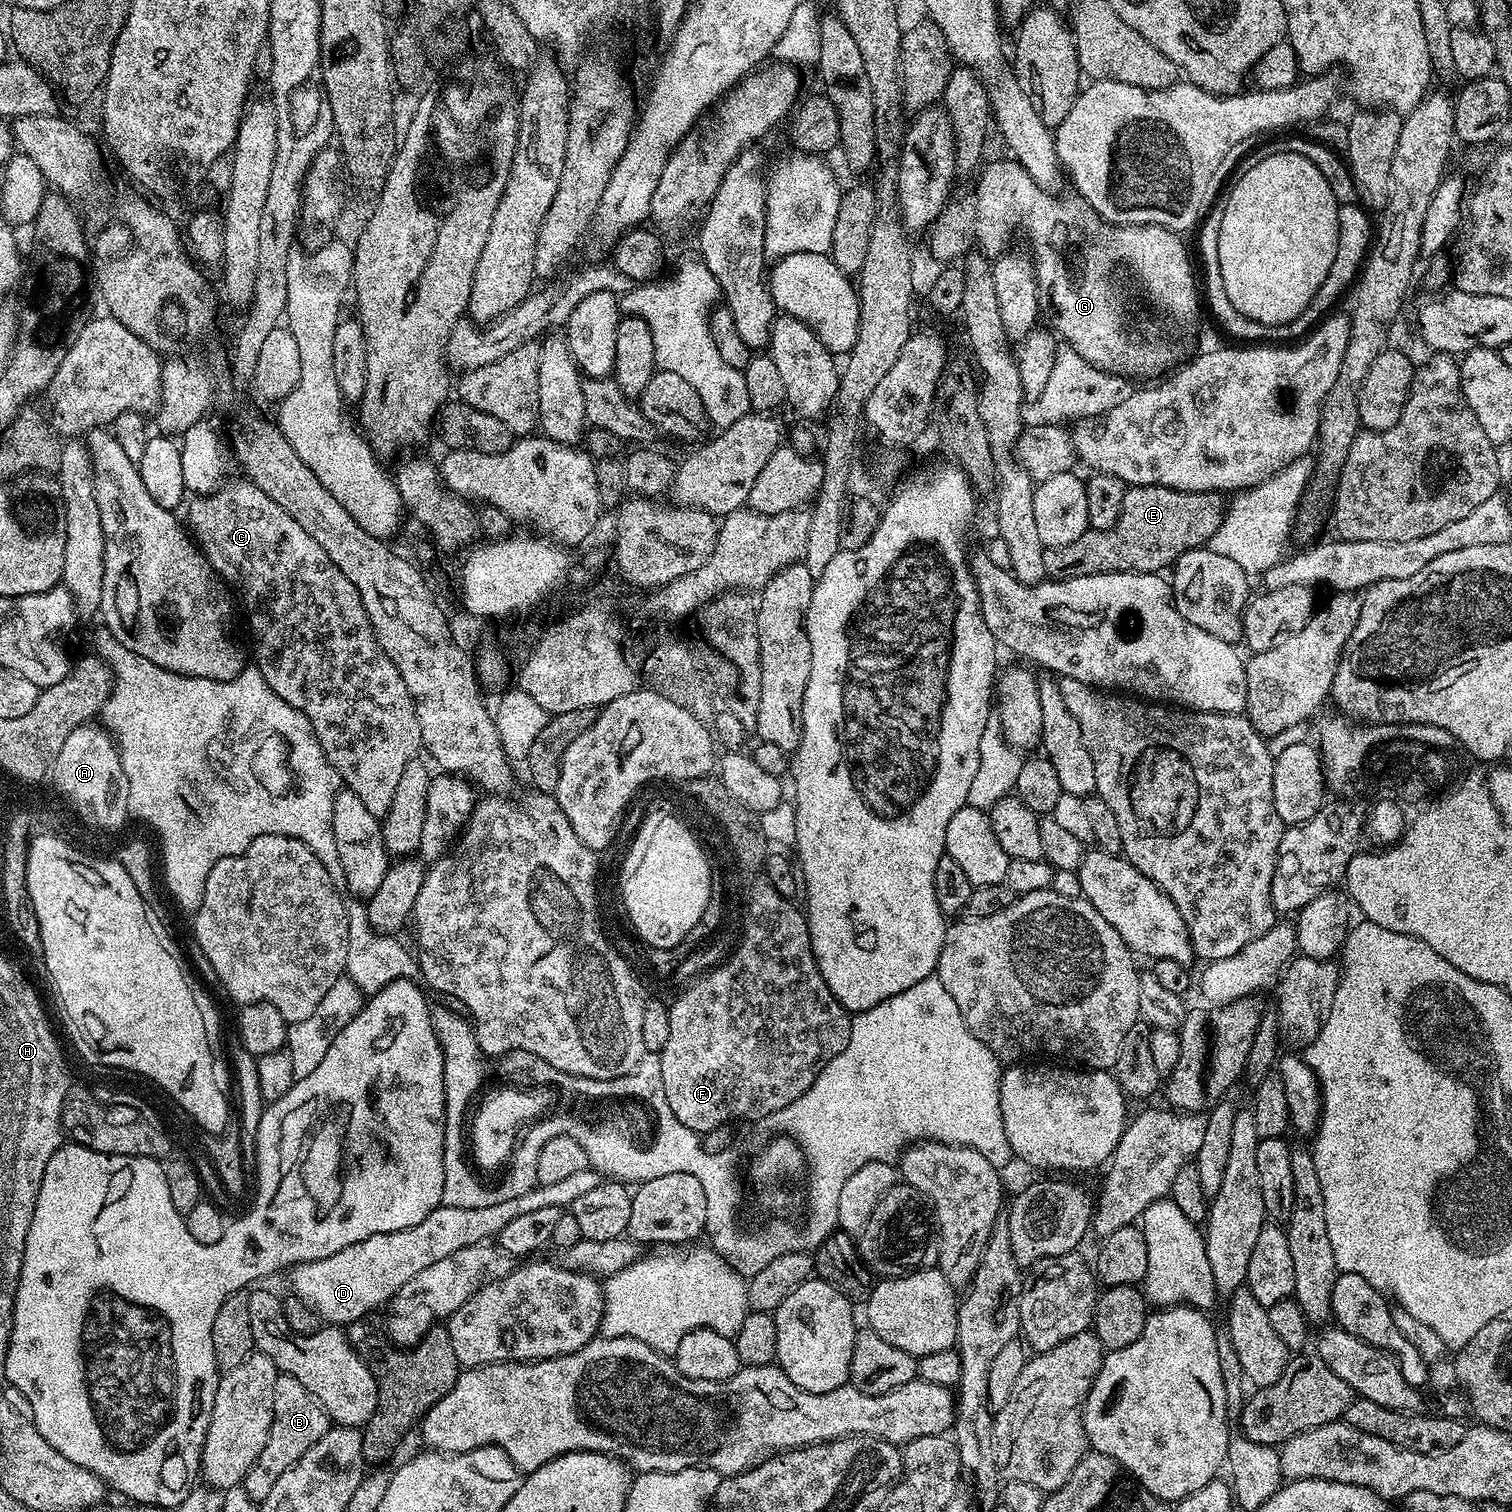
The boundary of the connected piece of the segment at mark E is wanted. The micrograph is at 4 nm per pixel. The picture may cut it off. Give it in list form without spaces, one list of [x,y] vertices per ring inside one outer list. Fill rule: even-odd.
[[[1137,484],[1129,487],[1122,498],[1122,514],[1110,530],[1086,531],[1082,538],[1066,542],[1066,546],[1045,548],[1046,577],[1066,580],[1069,576],[1110,574],[1111,572],[1154,572],[1163,573],[1176,563],[1177,558],[1191,548],[1205,547],[1211,541],[1218,526],[1224,521],[1226,500],[1219,492],[1183,492],[1166,486]]]

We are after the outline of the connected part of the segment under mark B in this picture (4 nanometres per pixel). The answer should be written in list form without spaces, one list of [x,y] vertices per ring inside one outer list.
[[[287,1374],[277,1375],[270,1434],[266,1438],[266,1446],[262,1446],[262,1454],[258,1454],[254,1466],[250,1466],[244,1475],[242,1487],[248,1497],[257,1502],[264,1500],[274,1487],[274,1482],[278,1482],[278,1478],[282,1478],[282,1474],[286,1474],[286,1470],[290,1470],[290,1466],[294,1466],[294,1462],[298,1462],[298,1458],[302,1458],[302,1454],[306,1454],[306,1450],[310,1450],[310,1446],[314,1446],[314,1442],[318,1442],[318,1438],[322,1438],[329,1427],[326,1410],[314,1398],[314,1394],[310,1394],[310,1390],[306,1390],[298,1378]]]

